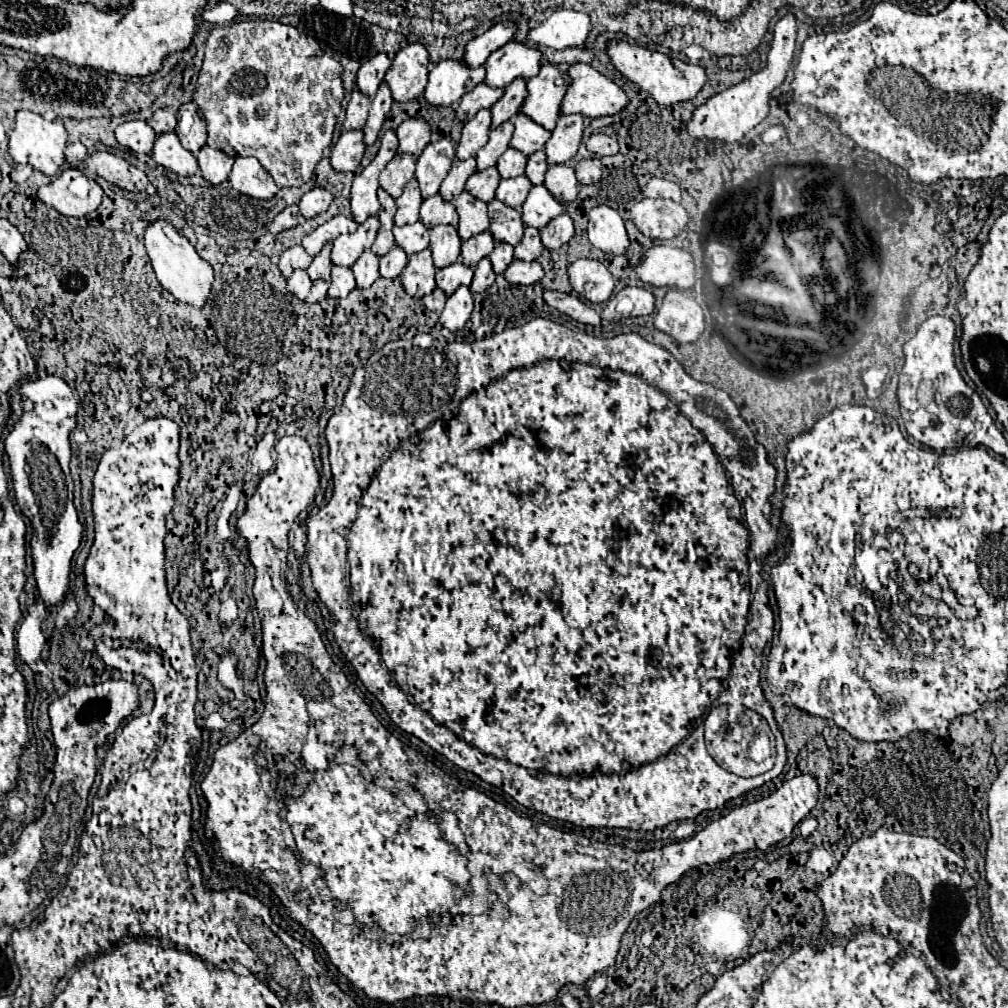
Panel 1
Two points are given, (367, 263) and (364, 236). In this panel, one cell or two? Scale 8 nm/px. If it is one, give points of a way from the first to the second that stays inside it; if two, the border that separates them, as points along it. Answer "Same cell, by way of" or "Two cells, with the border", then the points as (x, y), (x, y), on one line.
Two cells, with the border (351, 268), (355, 264), (355, 261), (357, 261), (357, 259), (359, 259), (359, 257), (365, 251), (370, 250)

